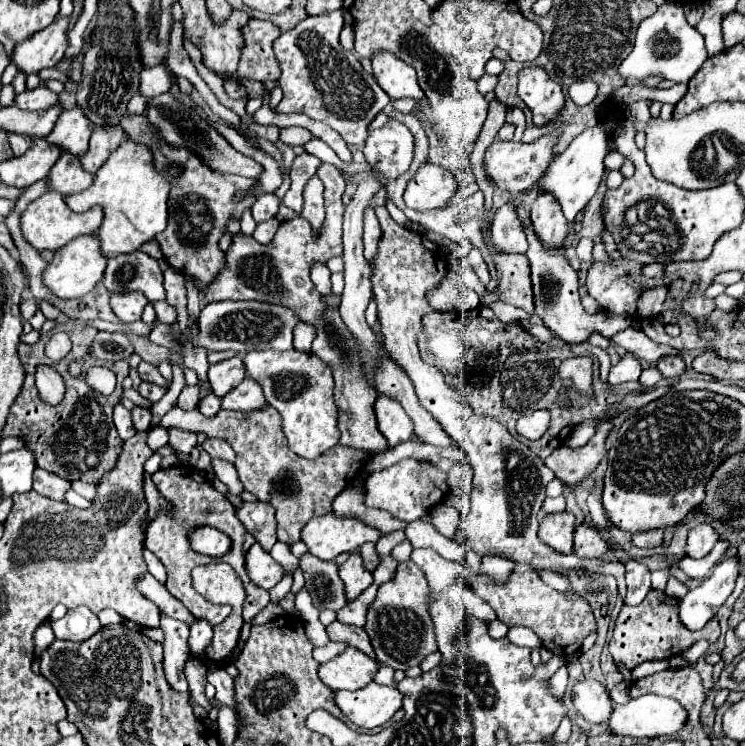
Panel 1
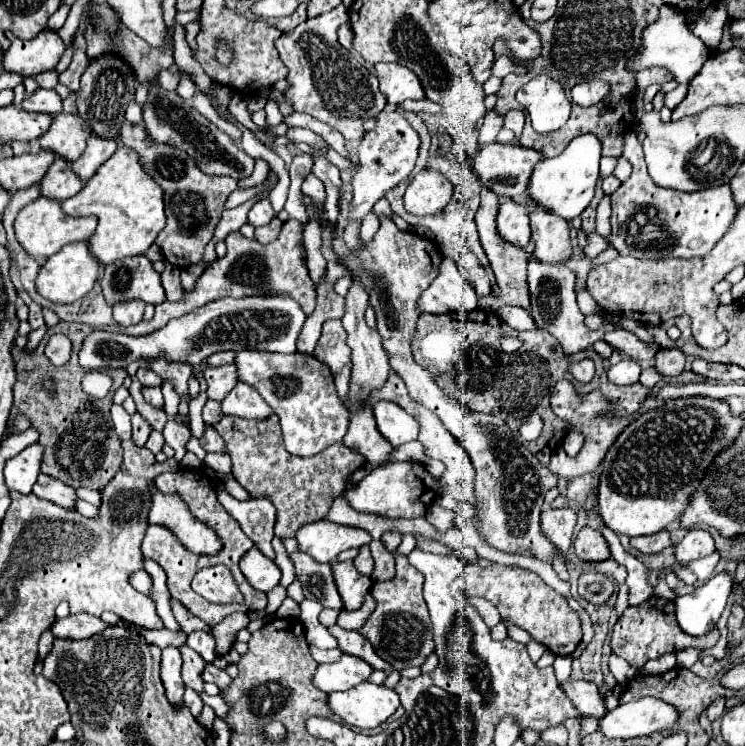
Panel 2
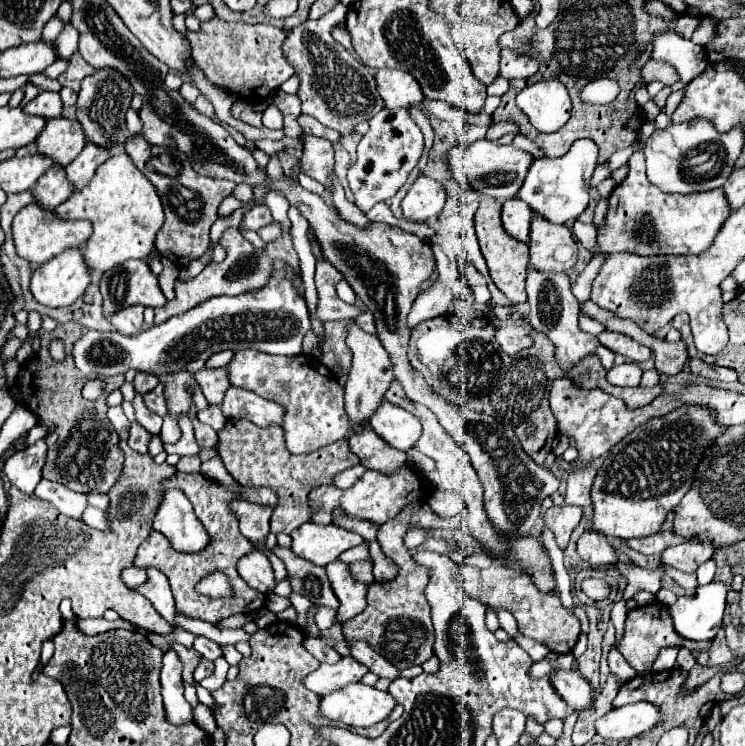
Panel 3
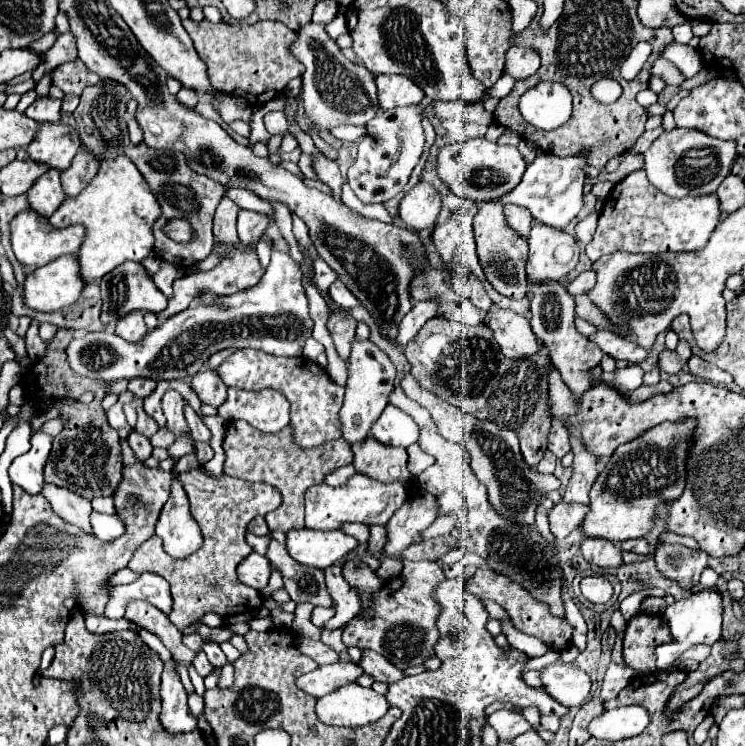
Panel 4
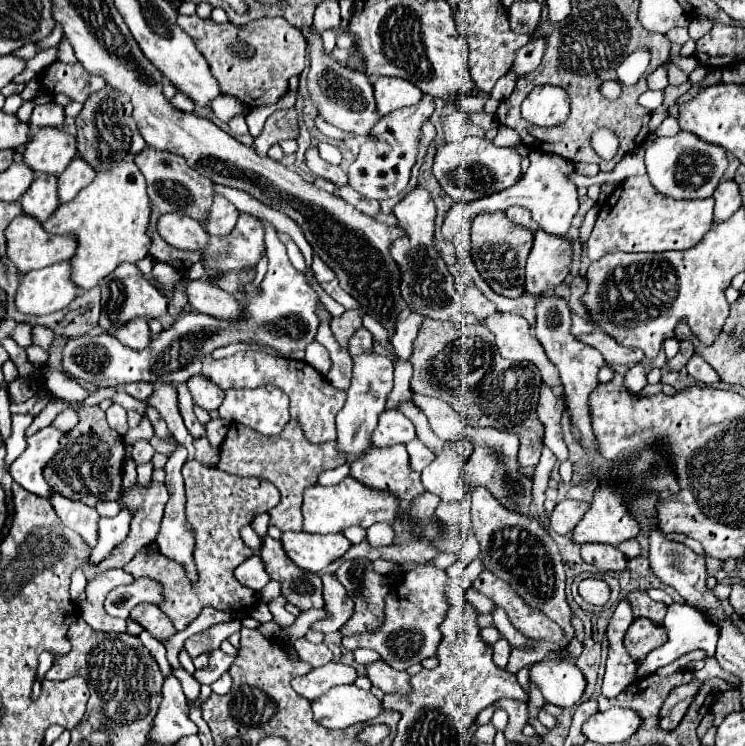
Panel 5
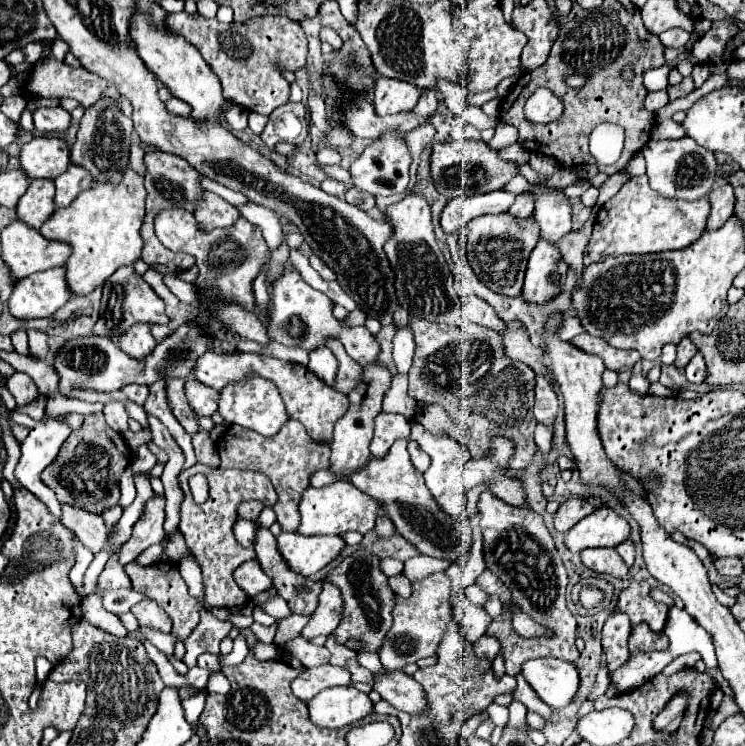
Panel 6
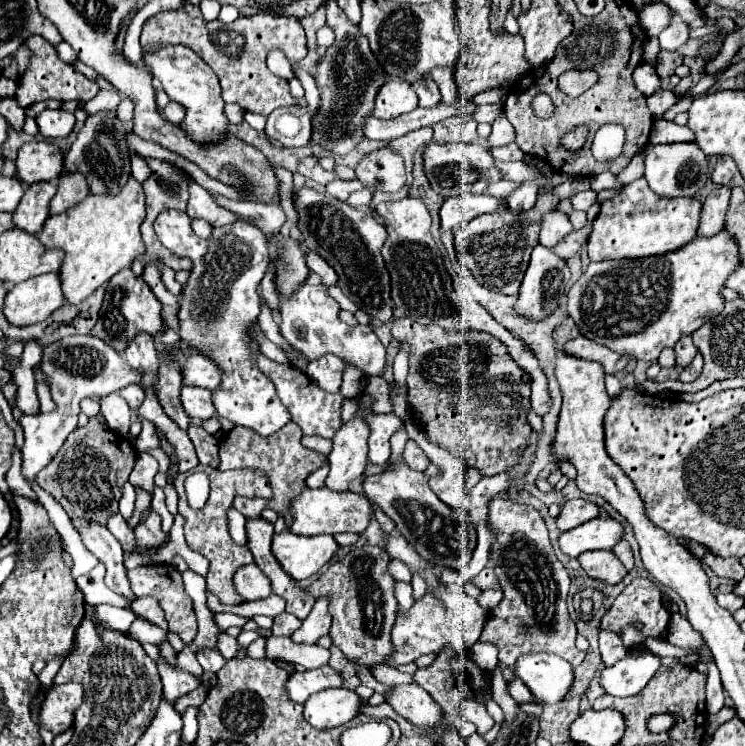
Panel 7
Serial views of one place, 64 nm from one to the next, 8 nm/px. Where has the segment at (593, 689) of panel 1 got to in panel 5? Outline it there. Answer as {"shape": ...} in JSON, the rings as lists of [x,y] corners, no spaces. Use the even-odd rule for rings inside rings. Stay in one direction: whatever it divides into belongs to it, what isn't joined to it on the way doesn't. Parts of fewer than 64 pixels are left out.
{"shape":[[[562,658],[536,662],[530,670],[530,680],[540,686],[544,700],[562,708],[576,706],[588,684],[580,668]]]}

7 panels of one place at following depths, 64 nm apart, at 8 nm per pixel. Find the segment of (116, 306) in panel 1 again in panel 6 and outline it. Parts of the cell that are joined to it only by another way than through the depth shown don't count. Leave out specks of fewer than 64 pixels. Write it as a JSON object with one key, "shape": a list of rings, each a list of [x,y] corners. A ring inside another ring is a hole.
{"shape":[[[134,324],[118,338],[118,346],[124,352],[128,352],[130,356],[140,358],[140,356],[148,356],[148,352],[152,352],[152,348],[156,346],[156,340],[152,338],[148,324]]]}

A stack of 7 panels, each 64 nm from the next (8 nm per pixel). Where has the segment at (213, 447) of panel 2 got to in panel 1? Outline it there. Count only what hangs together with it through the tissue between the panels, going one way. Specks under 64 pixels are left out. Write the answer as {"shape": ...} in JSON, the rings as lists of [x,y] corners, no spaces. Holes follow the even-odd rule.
{"shape":[[[208,438],[202,448],[212,456],[212,458],[220,458],[220,460],[226,460],[226,462],[236,462],[236,452],[230,448],[228,442],[222,442],[222,440],[216,440],[216,438]]]}

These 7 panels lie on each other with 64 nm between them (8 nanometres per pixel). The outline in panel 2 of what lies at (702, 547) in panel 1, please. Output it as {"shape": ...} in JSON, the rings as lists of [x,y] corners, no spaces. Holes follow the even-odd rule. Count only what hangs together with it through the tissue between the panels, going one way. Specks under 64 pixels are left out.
{"shape":[[[696,528],[694,532],[688,532],[680,544],[676,544],[676,558],[678,562],[698,560],[714,552],[714,538],[710,532]]]}

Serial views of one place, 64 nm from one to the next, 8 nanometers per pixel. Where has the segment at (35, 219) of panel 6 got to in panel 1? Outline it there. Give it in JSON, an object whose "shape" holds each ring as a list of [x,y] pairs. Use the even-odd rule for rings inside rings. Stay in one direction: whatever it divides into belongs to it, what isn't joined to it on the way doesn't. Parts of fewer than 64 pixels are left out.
{"shape":[[[62,152],[58,162],[52,166],[48,178],[50,178],[50,188],[52,190],[58,190],[60,194],[70,196],[70,194],[82,192],[90,184],[94,184],[96,176],[82,168],[78,156],[74,156],[70,152]]]}

